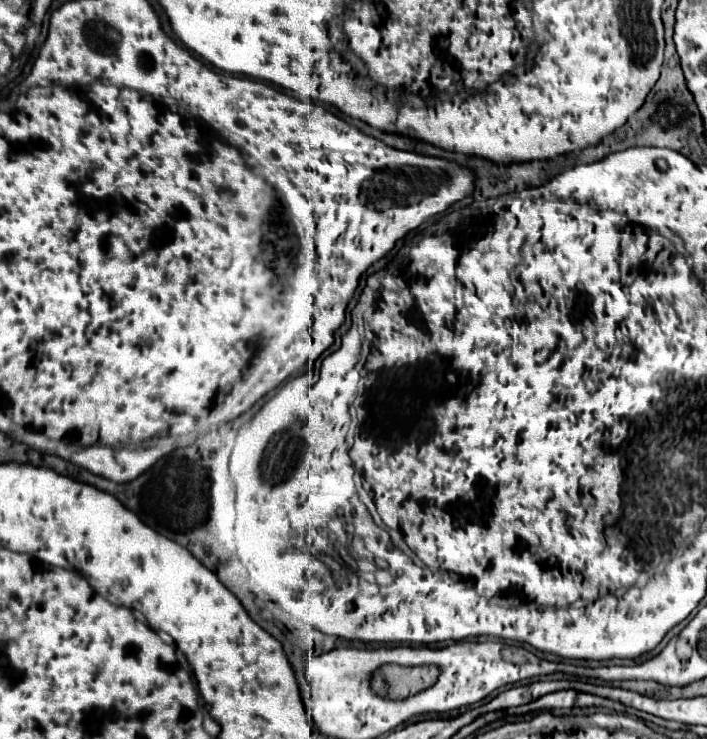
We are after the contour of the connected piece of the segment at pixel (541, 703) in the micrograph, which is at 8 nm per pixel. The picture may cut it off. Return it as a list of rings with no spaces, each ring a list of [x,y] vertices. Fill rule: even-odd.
[[[555,691],[549,695],[539,697],[533,703],[527,703],[523,707],[517,707],[517,713],[527,713],[527,711],[537,711],[537,709],[561,709],[561,707],[575,707],[577,701],[577,691]]]

